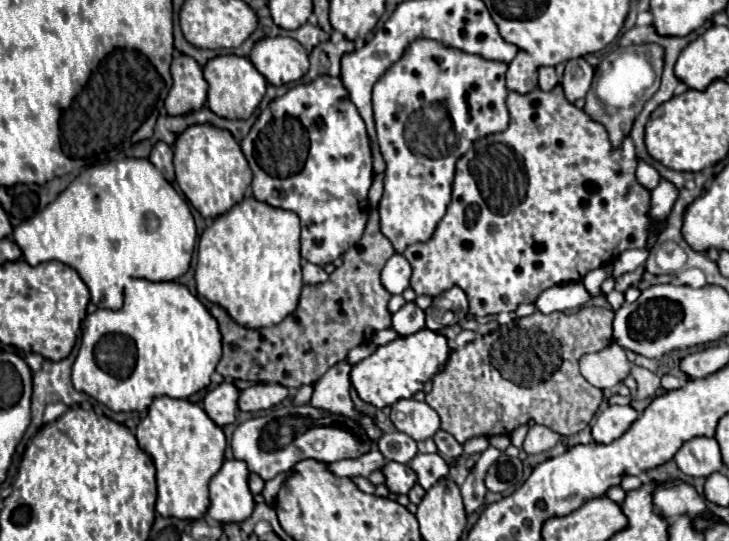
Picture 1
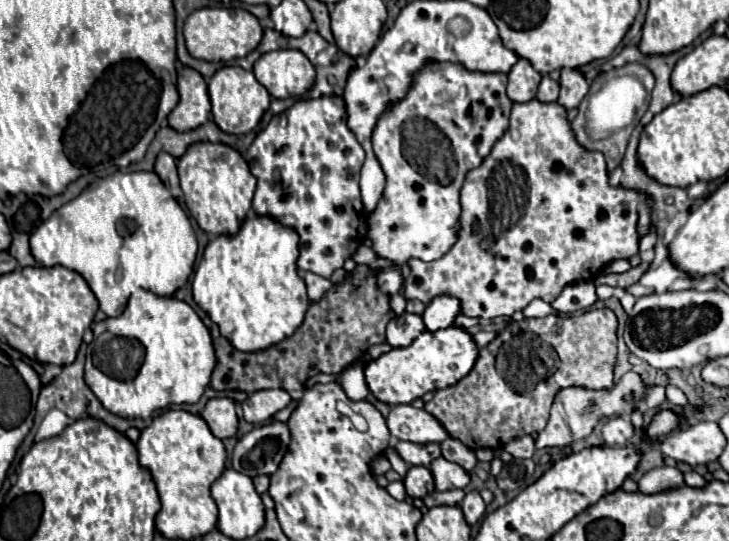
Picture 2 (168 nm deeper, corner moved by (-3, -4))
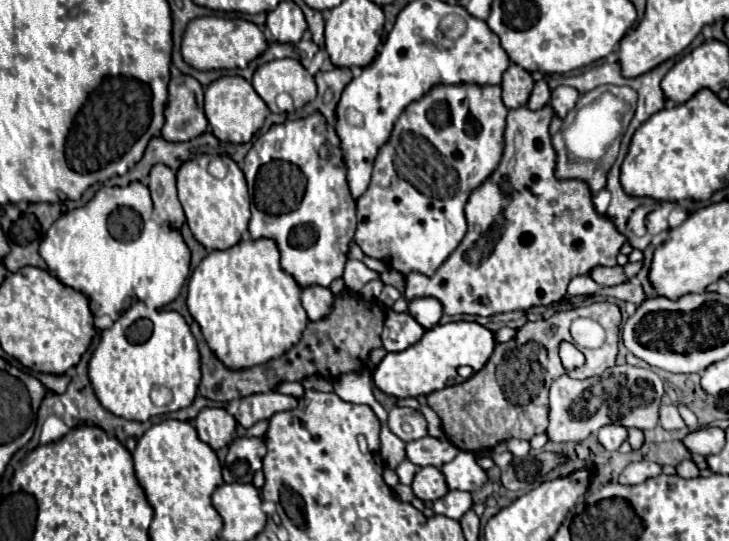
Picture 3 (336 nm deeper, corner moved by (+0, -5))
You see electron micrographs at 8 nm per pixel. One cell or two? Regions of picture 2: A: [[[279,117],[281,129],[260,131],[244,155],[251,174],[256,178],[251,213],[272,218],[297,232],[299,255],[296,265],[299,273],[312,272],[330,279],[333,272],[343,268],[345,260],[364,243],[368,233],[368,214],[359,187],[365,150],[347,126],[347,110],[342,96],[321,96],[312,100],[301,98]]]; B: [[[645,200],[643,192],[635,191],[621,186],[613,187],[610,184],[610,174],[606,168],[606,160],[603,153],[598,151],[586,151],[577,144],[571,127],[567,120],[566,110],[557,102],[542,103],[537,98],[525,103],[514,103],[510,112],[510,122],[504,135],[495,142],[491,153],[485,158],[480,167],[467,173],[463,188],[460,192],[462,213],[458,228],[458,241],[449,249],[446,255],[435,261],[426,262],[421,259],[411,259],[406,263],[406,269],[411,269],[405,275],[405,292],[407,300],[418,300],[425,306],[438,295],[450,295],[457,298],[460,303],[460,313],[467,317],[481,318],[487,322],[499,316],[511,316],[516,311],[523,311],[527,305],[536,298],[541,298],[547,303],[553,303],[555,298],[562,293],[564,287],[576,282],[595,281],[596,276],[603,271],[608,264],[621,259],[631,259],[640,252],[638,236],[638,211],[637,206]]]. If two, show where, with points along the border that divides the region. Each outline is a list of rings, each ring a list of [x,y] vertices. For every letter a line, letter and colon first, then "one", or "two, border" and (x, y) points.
A: one
B: one

